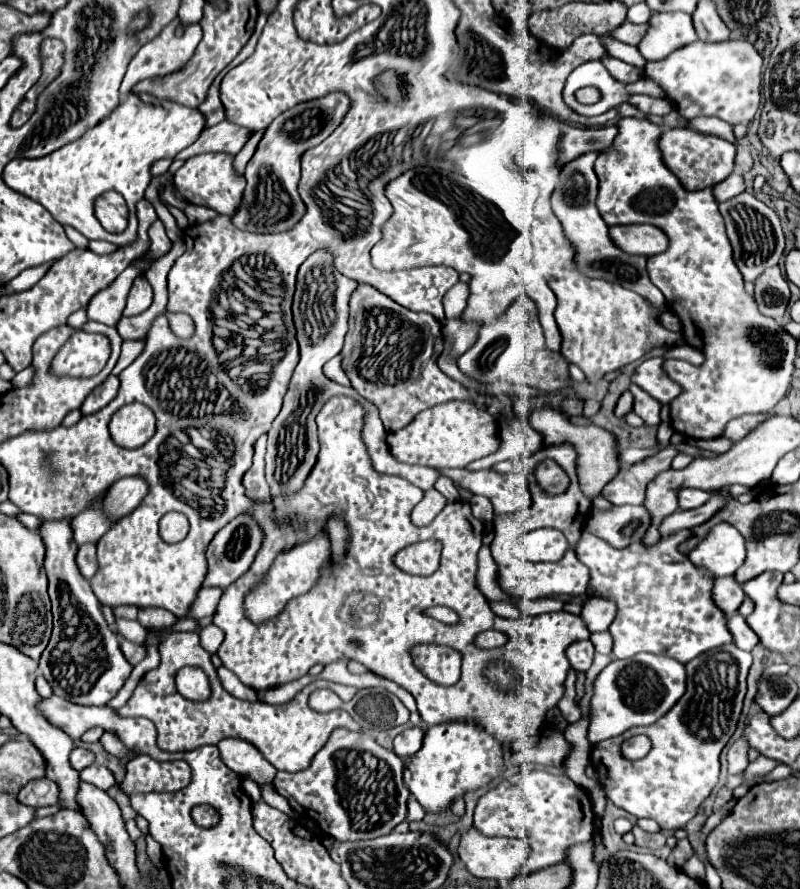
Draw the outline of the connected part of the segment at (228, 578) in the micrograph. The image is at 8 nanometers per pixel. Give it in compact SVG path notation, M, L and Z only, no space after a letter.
M239 514L237 518L233 518L227 526L223 526L215 534L215 538L211 540L211 544L207 548L209 570L207 570L203 586L227 588L229 584L233 584L239 576L243 576L249 570L249 566L251 566L255 554L259 552L261 544L263 544L263 530L251 514Z

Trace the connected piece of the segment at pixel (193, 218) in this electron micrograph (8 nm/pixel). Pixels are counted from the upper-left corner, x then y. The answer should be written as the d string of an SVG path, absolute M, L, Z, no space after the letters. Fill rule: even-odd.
M189 204L183 212L185 212L185 216L189 218L189 224L207 222L207 220L211 220L213 216L217 216L217 212L215 212L213 208L207 208L207 206L195 206L195 204Z

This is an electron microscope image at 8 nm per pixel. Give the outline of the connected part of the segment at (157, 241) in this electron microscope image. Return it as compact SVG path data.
M157 220L157 222L151 226L149 238L151 238L151 248L149 248L149 254L147 254L147 256L151 256L151 262L155 262L157 258L165 256L165 254L171 250L171 240L167 238L161 220Z

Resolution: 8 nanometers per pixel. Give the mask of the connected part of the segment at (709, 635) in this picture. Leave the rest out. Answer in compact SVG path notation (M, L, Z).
M683 529L661 538L655 546L635 542L627 548L617 549L607 546L601 538L583 532L575 552L579 554L579 560L589 566L591 582L589 592L577 596L577 600L585 604L595 596L615 602L617 616L609 628L615 658L631 658L639 652L651 652L687 664L711 648L733 642L725 614L711 602L713 578L703 574L703 570L695 570L689 558L677 550L677 546L691 535L691 529Z

